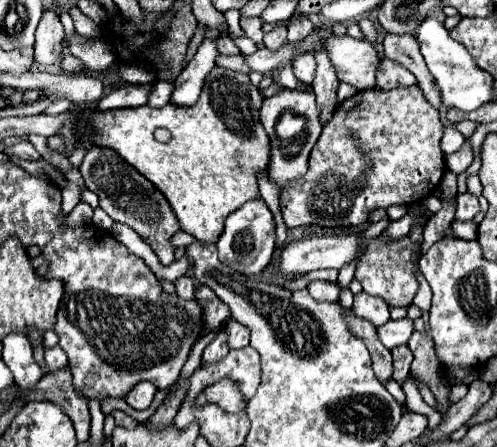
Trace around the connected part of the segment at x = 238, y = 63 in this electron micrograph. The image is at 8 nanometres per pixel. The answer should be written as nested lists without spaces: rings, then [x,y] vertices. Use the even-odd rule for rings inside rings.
[[[238,54],[238,56],[218,56],[218,60],[216,60],[220,66],[224,66],[224,68],[230,68],[230,70],[236,70],[236,72],[240,72],[240,74],[246,74],[246,76],[250,76],[252,74],[252,70],[244,64],[246,60],[244,60],[244,56],[242,54]]]

